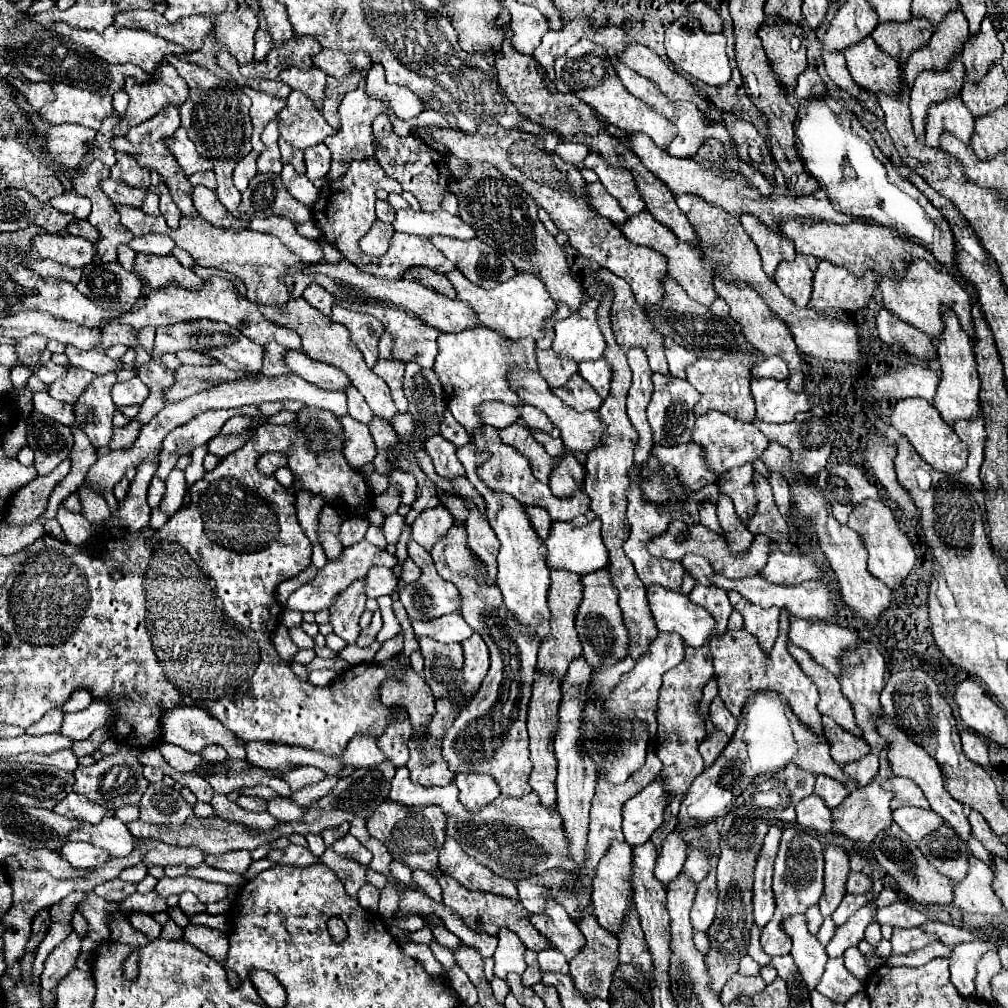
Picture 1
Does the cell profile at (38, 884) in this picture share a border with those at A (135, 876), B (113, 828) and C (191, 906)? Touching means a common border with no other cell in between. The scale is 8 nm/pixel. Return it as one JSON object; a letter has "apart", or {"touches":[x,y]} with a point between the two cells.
{"A":{"touches":[128,866]},"B":{"touches":[124,856]},"C":"apart"}

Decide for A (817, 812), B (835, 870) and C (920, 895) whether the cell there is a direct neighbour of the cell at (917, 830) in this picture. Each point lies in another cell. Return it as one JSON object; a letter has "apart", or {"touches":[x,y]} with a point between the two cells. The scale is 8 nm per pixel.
{"A":"apart","B":"apart","C":{"touches":[902,830]}}

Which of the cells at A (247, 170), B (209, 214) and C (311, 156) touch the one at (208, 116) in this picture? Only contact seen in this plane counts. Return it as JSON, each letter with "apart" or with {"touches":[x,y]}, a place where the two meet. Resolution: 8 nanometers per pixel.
{"A":{"touches":[234,169]},"B":{"touches":[225,206]},"C":"apart"}

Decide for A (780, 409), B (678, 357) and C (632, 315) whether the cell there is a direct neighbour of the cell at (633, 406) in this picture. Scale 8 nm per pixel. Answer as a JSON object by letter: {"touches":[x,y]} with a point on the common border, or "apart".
{"A":"apart","B":"apart","C":{"touches":[646,356]}}

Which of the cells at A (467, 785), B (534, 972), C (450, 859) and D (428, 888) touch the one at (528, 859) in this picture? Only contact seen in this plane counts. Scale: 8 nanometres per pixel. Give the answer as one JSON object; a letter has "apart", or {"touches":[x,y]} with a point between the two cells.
{"A":{"touches":[464,806]},"B":"apart","C":{"touches":[478,861]},"D":"apart"}

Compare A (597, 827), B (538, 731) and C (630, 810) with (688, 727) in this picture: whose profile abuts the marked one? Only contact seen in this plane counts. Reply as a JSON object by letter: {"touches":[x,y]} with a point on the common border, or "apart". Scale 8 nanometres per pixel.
{"A":{"touches":[661,763]},"B":"apart","C":{"touches":[663,788]}}

